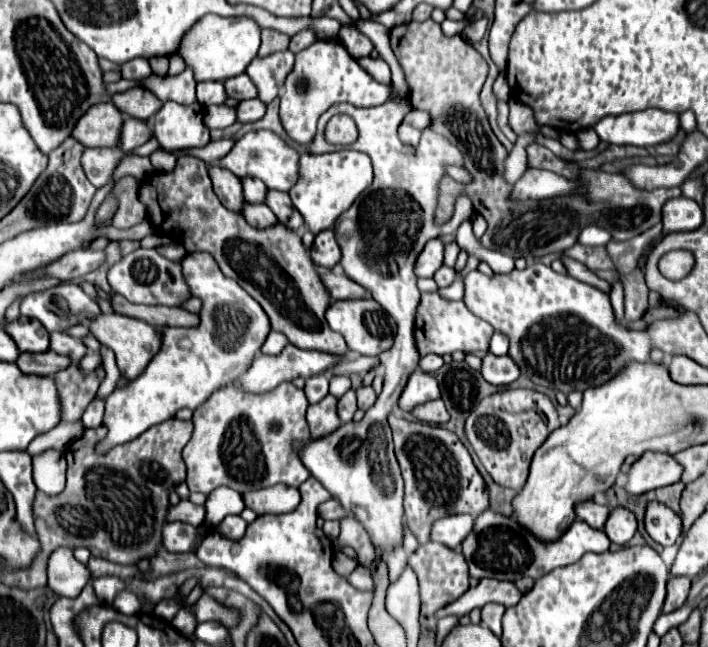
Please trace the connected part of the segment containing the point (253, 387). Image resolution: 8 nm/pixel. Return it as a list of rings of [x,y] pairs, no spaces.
[[[288,343],[278,355],[258,355],[240,381],[250,393],[266,393],[284,381],[324,373],[336,361],[342,359],[318,351],[302,351]]]

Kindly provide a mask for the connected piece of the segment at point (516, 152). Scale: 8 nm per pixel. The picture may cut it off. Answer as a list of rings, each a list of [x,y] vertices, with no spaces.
[[[520,133],[518,135],[518,141],[514,143],[514,149],[510,151],[510,155],[508,155],[508,159],[506,159],[506,179],[514,185],[518,179],[520,179],[520,175],[526,171],[526,159],[524,159],[524,151],[526,151],[526,147],[532,143],[532,141],[536,141],[536,135],[534,133]]]

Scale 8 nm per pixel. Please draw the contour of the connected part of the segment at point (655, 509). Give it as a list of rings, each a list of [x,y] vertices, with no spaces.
[[[650,501],[646,505],[646,515],[644,515],[644,525],[646,533],[660,545],[676,545],[682,539],[682,523],[680,517],[670,509],[664,507],[664,503]]]

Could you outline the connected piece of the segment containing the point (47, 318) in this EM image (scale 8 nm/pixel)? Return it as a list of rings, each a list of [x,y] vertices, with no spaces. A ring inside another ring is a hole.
[[[60,283],[48,291],[26,295],[20,311],[24,317],[38,319],[48,331],[64,331],[96,317],[100,307],[78,285]]]

